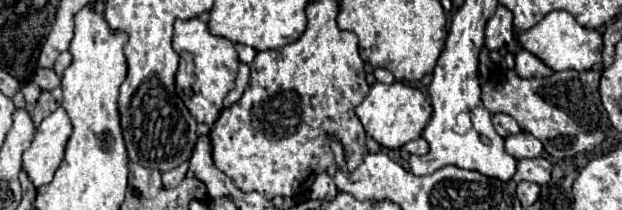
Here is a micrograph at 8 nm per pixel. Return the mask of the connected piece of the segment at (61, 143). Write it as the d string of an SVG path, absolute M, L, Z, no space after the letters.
M61 106L39 124L33 144L23 152L23 170L35 188L41 188L53 180L53 174L63 160L69 136L71 120Z

